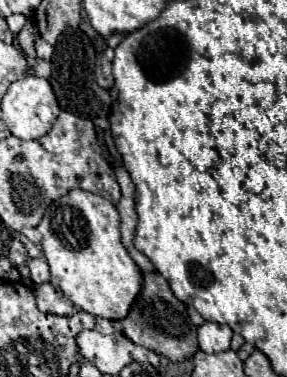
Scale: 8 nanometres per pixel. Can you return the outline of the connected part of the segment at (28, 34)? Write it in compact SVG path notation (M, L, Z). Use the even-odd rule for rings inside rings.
M28 18L28 24L20 30L20 34L18 34L16 38L18 38L18 46L22 48L22 52L24 52L26 56L30 56L30 58L36 56L36 50L34 50L34 38L36 38L36 36L38 36L38 30L36 30L32 18Z

